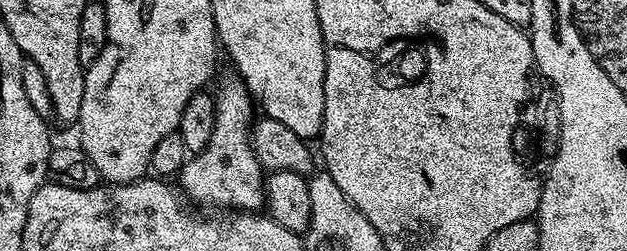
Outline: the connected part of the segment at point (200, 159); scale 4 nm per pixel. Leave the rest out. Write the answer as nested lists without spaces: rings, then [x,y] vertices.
[[[240,79],[225,81],[221,85],[221,90],[216,90],[215,100],[215,131],[211,131],[211,143],[203,147],[199,154],[190,156],[179,174],[179,189],[182,194],[194,206],[218,205],[221,211],[257,211],[265,203],[265,183],[266,174],[261,168],[259,159],[253,153],[253,143],[251,140],[251,126],[255,120],[255,100],[245,82]]]

